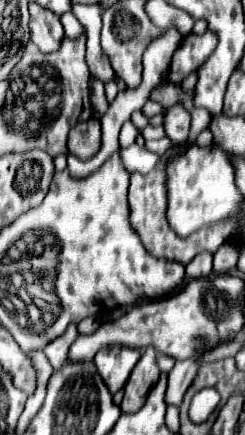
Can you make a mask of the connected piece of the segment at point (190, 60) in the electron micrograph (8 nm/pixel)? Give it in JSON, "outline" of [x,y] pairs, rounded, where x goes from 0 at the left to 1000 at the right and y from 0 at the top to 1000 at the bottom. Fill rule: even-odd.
{"outline":[[[849,69],[824,83],[808,78],[776,78],[751,101],[710,120],[702,147],[694,147],[694,170],[686,179],[702,189],[743,189],[784,161],[800,161],[882,110],[890,87],[882,74]]]}

